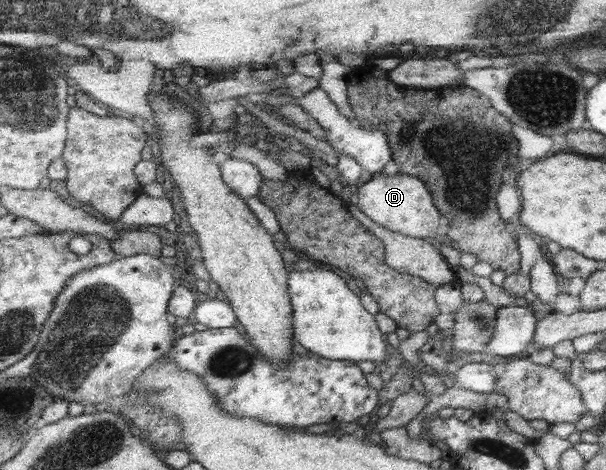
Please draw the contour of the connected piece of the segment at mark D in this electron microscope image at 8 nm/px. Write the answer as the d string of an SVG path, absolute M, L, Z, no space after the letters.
M378 174L358 188L358 207L376 224L402 235L409 235L418 239L433 241L436 237L436 229L442 225L442 214L434 203L432 191L426 189L426 183L418 177L398 174L387 177L385 174Z

